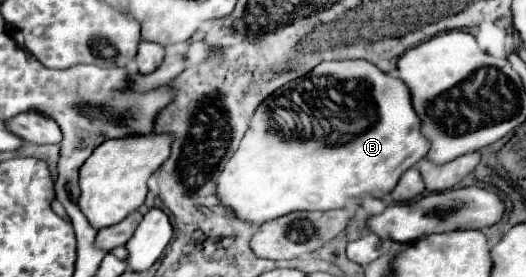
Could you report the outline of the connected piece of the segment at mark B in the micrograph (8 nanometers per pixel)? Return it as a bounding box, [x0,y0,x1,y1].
[215,60,429,226]

